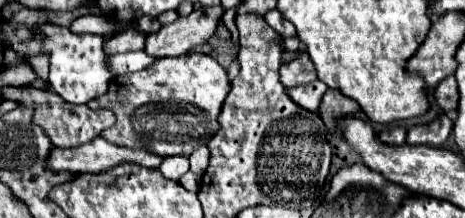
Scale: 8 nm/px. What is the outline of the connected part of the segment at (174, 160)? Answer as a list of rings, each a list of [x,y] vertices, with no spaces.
[[[174,155],[174,157],[166,157],[160,165],[160,173],[170,179],[170,181],[180,181],[180,177],[190,169],[188,159],[182,155]]]

